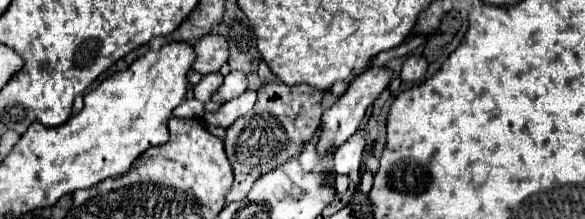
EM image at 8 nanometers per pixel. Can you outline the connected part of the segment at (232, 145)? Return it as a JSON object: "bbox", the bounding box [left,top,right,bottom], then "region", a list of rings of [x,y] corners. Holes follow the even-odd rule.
{"bbox":[225,79,323,203],"region":[[[277,79],[261,85],[259,101],[255,103],[255,107],[247,113],[247,117],[239,117],[227,129],[227,135],[225,135],[225,155],[235,173],[235,181],[227,193],[227,203],[245,199],[253,181],[259,175],[269,173],[271,169],[275,169],[277,165],[285,163],[287,159],[299,153],[301,145],[311,139],[323,115],[323,109],[319,105],[321,97],[323,97],[323,91],[317,91],[307,85],[289,87]],[[243,127],[245,127],[245,145],[241,141]]]}

